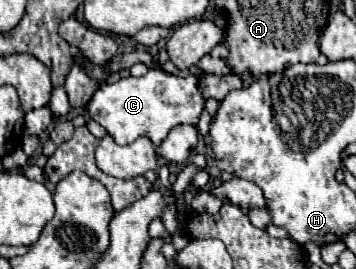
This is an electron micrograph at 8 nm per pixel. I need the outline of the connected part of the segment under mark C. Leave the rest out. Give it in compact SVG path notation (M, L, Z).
M151 68L141 78L127 76L113 84L101 84L87 110L89 116L115 138L117 144L131 144L139 136L147 136L157 148L167 138L171 128L179 124L197 126L199 116L205 110L205 98L197 74L175 76L165 70Z

